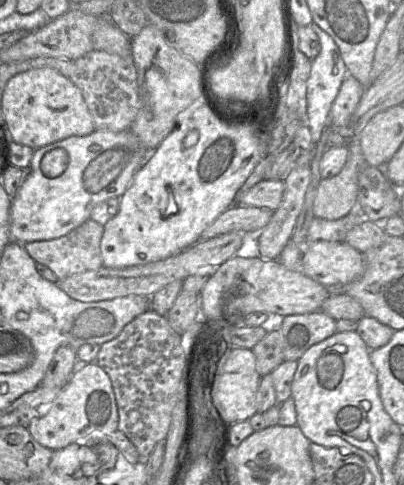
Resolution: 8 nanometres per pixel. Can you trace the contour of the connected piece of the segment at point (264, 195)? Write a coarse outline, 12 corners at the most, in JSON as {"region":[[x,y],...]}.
{"region":[[264,179],[238,205],[275,211],[284,181]]}

